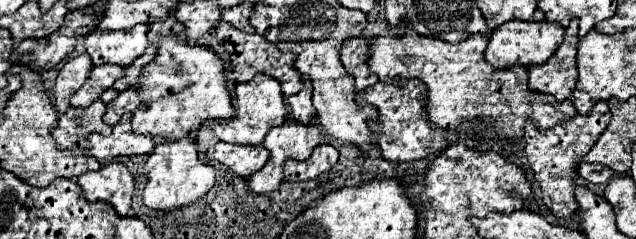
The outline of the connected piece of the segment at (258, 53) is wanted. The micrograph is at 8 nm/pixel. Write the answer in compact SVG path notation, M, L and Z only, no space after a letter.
M220 22L216 26L216 38L220 40L220 44L224 44L226 52L230 54L230 64L232 64L230 68L232 68L232 74L234 74L236 82L248 82L248 80L252 80L254 74L262 72L262 74L268 74L268 76L276 78L282 84L282 92L286 96L300 92L304 80L302 80L298 68L294 66L294 60L296 60L294 52L280 52L276 46L272 46L268 40L264 40L264 36L240 32L238 28L232 28L226 22Z

